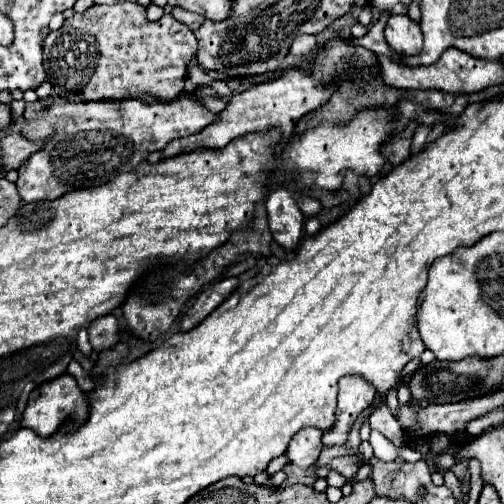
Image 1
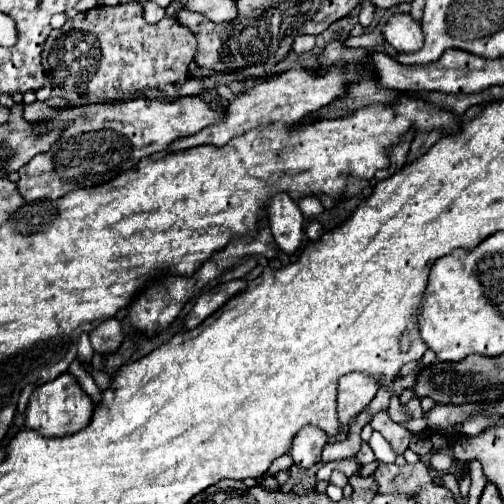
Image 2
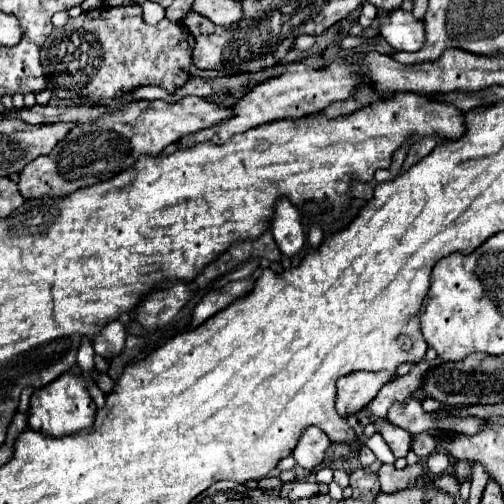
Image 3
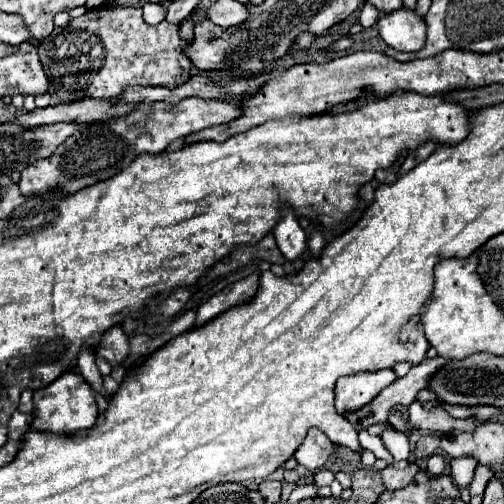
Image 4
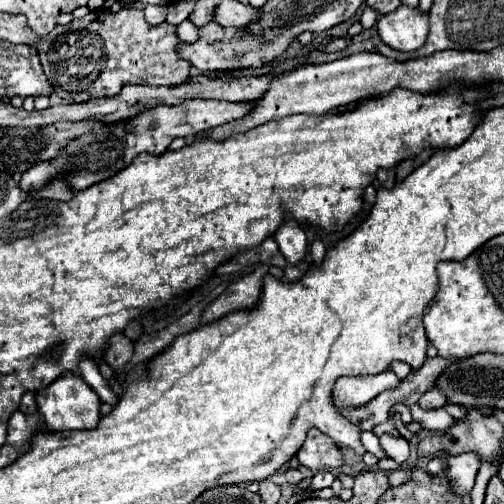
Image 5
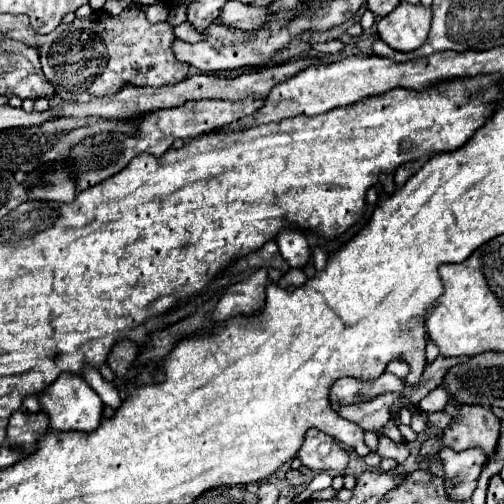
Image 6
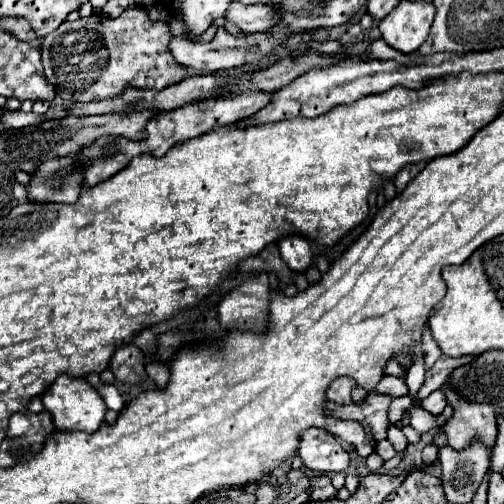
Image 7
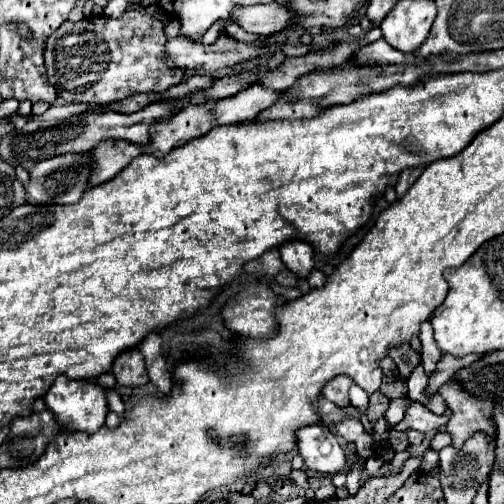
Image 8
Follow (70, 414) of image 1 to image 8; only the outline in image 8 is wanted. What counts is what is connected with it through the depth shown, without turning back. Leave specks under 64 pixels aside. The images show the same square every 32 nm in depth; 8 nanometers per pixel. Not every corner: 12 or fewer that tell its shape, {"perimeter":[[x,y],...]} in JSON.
{"perimeter":[[58,376],[46,406],[68,430],[94,434],[110,412],[104,388]]}

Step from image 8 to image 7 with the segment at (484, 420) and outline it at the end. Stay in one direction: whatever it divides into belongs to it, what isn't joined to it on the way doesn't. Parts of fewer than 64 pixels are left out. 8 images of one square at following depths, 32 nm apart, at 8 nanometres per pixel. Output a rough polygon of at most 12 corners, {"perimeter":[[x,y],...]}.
{"perimeter":[[460,400],[444,426],[448,444],[462,450],[472,438],[494,446],[498,424],[492,404]]}

